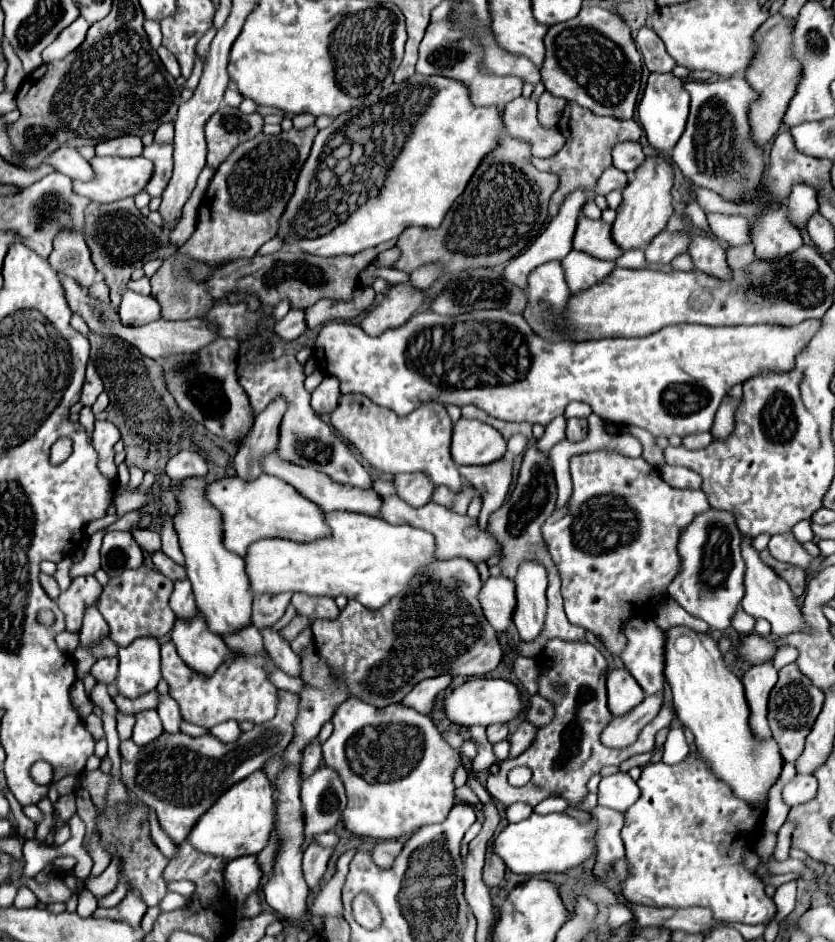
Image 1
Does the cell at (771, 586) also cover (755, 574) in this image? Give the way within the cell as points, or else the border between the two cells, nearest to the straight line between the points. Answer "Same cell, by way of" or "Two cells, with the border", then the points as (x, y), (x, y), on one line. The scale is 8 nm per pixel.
Same cell, by way of (762, 582)

